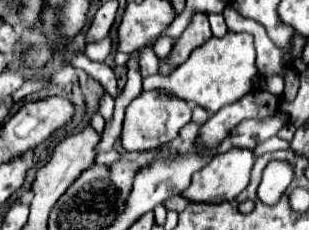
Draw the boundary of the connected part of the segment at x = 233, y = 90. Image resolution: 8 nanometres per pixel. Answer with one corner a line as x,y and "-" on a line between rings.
226,32
226,36
216,38
212,36
206,44
192,50
188,60
172,70
168,76
148,76
144,80
144,90
164,90
168,94
180,96
186,102
196,102
198,106
206,108
210,114
216,114
220,108
240,100
244,94
248,94
252,86
252,78
258,76
256,68
256,50
254,50
254,38
252,34
236,34

